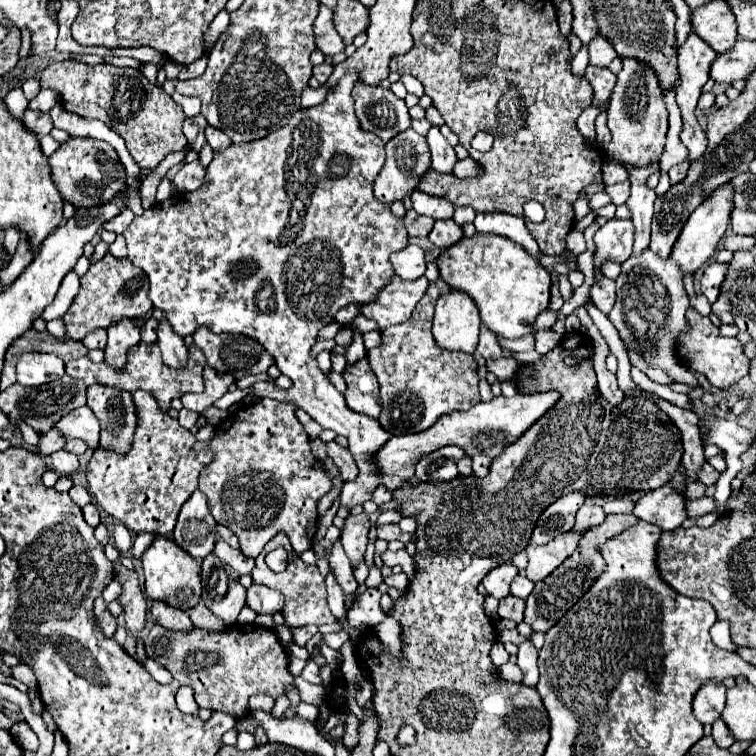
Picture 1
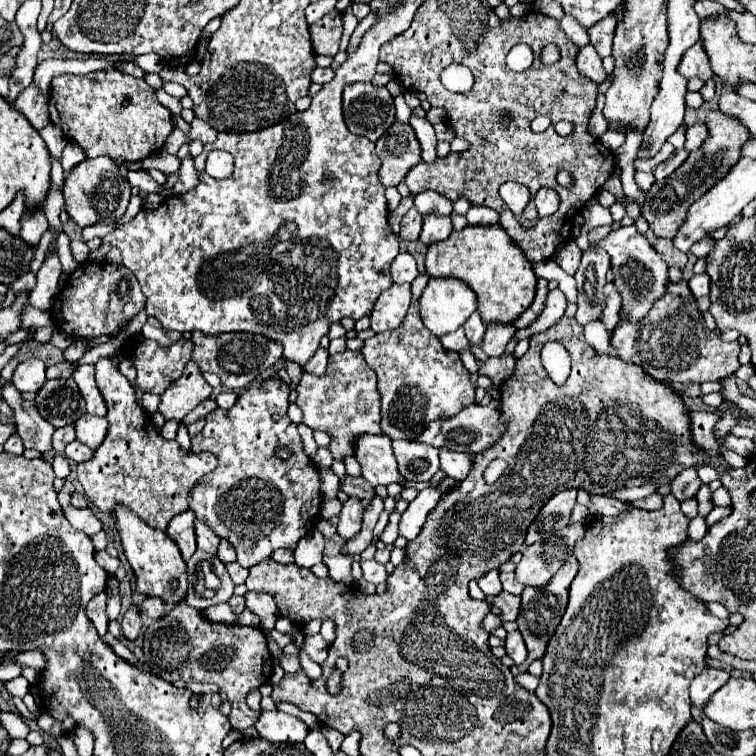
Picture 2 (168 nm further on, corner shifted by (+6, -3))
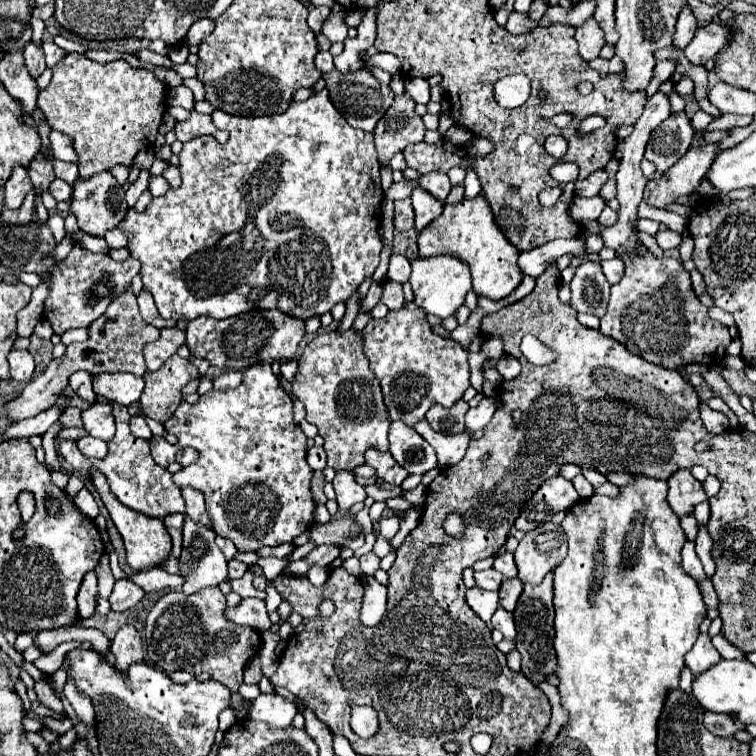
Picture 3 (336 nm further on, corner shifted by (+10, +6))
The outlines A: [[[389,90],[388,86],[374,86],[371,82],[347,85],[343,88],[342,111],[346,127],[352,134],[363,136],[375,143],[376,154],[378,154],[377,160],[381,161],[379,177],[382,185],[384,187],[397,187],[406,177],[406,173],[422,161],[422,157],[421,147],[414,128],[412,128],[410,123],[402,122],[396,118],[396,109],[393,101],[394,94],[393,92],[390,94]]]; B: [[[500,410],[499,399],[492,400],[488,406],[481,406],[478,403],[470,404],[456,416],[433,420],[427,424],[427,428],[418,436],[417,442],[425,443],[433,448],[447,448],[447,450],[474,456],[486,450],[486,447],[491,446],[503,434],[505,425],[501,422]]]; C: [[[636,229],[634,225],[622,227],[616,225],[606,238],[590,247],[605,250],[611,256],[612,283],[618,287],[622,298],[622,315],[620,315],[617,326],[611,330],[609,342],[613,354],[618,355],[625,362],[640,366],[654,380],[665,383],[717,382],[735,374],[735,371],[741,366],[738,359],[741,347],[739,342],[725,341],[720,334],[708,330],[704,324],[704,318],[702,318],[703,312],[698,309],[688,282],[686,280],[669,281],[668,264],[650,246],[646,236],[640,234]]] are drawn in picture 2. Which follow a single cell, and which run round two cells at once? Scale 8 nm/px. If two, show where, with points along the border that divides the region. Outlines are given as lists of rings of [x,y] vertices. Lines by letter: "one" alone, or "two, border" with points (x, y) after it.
A: two, border (396, 118), (385, 130), (376, 142)
B: one
C: two, border (669, 281), (665, 284), (661, 296), (641, 318), (629, 321), (622, 313)

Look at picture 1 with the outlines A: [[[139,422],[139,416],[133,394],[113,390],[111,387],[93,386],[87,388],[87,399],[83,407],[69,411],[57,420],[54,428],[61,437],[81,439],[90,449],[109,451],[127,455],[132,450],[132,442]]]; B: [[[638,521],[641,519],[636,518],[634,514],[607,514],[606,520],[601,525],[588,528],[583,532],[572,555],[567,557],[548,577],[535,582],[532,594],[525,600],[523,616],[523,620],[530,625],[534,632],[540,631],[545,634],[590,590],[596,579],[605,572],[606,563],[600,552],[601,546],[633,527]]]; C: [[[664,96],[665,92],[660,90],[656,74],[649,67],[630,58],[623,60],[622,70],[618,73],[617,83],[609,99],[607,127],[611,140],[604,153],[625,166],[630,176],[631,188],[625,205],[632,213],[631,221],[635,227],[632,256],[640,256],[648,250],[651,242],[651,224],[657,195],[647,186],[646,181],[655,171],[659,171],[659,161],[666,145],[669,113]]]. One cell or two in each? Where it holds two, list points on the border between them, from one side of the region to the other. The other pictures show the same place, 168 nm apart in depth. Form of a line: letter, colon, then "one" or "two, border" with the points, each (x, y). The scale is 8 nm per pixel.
A: two, border (85, 403), (98, 420), (100, 428), (99, 439), (94, 449)
B: one
C: two, border (658, 162), (654, 161), (642, 167), (625, 166)

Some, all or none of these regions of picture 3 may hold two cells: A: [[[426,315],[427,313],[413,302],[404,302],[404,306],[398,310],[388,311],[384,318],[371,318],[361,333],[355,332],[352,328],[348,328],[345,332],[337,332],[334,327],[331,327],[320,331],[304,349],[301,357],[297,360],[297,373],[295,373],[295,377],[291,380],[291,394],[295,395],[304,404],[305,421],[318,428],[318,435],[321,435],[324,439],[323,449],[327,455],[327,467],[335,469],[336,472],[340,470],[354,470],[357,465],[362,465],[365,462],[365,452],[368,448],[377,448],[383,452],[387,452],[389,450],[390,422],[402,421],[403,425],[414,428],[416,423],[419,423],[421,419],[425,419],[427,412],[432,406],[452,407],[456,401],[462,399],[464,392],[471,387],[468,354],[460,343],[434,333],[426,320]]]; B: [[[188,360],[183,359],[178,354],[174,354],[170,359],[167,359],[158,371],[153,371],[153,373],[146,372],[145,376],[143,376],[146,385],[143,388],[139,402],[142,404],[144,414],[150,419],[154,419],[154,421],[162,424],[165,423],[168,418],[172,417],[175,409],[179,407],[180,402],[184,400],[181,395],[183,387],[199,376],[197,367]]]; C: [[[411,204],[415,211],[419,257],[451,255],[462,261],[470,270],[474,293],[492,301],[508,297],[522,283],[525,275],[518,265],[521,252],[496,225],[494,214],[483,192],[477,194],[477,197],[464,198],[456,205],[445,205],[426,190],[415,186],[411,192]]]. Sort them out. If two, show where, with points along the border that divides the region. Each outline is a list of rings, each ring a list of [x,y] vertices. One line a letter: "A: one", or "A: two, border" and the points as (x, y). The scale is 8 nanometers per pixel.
A: two, border (361, 331), (362, 351), (367, 359), (369, 369), (379, 382), (387, 417), (391, 421)
B: one
C: two, border (444, 203), (441, 213), (418, 232)

